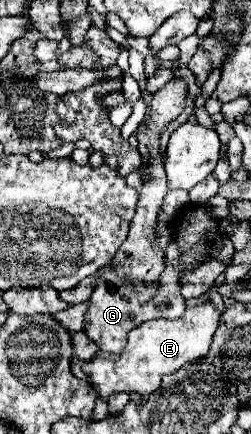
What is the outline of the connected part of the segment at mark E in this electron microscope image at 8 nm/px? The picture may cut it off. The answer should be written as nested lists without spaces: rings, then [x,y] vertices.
[[[208,302],[200,306],[190,306],[176,320],[158,318],[144,322],[142,326],[130,330],[128,342],[122,352],[118,354],[98,352],[90,362],[82,364],[82,370],[90,378],[90,384],[94,386],[94,390],[104,402],[108,402],[108,398],[118,392],[126,392],[126,394],[136,392],[142,396],[142,400],[146,400],[160,386],[162,376],[172,374],[182,366],[192,364],[194,360],[206,356],[212,344],[212,336],[218,328],[218,320],[220,320],[220,312],[216,312],[214,304]]]

